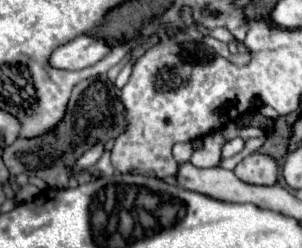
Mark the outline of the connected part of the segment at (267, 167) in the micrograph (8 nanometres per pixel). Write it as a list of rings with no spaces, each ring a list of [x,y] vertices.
[[[250,154],[236,168],[236,176],[248,184],[276,184],[276,162],[266,154]]]

